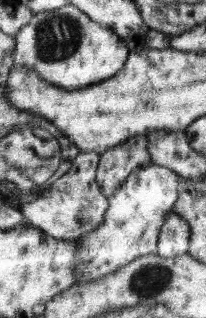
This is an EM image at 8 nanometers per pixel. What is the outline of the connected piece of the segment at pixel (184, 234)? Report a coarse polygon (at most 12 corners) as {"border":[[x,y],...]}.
{"border":[[170,211],[157,241],[157,254],[189,253],[190,227]]}

